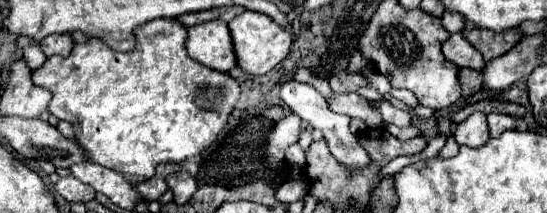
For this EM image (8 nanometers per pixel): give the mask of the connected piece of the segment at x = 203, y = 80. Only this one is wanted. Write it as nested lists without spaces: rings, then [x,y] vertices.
[[[158,18],[154,19],[142,27],[135,29],[137,43],[135,47],[128,52],[116,51],[112,49],[110,45],[106,45],[102,39],[98,37],[92,37],[88,39],[86,43],[82,45],[74,45],[72,53],[68,57],[58,57],[58,55],[52,55],[50,59],[46,59],[46,63],[34,71],[32,75],[32,81],[38,85],[38,87],[46,87],[50,93],[52,93],[52,101],[50,101],[50,107],[48,111],[52,115],[56,115],[58,119],[64,119],[68,123],[72,123],[74,127],[74,137],[76,141],[88,151],[88,159],[94,161],[94,163],[100,163],[108,169],[114,169],[122,175],[132,175],[132,177],[142,177],[142,179],[150,179],[154,175],[154,167],[160,165],[160,163],[182,163],[186,161],[188,157],[194,157],[194,155],[200,155],[202,151],[206,151],[212,143],[216,143],[218,135],[224,131],[226,123],[228,123],[228,117],[230,113],[236,109],[236,103],[240,99],[240,83],[228,75],[228,73],[222,73],[222,71],[214,71],[198,61],[194,61],[188,53],[186,53],[186,37],[188,37],[188,29],[176,21],[176,19]]]

